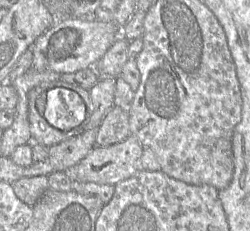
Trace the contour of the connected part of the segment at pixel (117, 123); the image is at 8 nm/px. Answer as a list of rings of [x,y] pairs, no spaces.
[[[114,105],[97,129],[95,143],[98,147],[106,147],[124,141],[129,135],[129,114]]]

